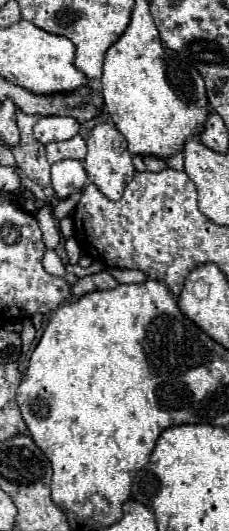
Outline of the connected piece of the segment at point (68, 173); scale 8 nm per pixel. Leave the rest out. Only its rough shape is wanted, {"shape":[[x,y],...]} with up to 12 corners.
{"shape":[[76,159],[52,165],[52,187],[66,199],[86,185]]}

